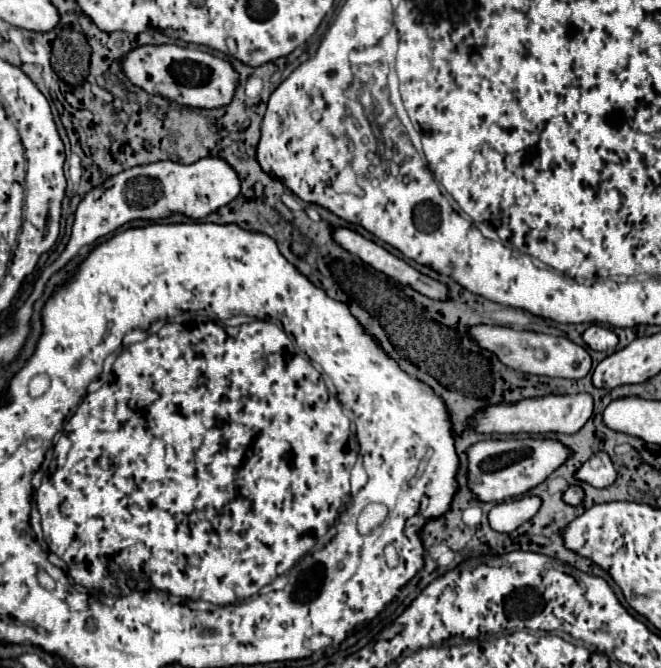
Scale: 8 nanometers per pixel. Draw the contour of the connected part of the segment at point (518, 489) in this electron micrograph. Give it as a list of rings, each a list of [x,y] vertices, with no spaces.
[[[528,437],[506,441],[480,441],[468,449],[468,485],[480,501],[506,501],[524,495],[544,483],[558,467],[572,457],[572,451],[558,439]]]

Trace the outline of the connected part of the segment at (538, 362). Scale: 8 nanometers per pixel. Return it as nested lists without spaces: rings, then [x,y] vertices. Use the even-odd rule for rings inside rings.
[[[490,325],[472,327],[470,335],[480,347],[496,353],[504,365],[508,365],[516,371],[522,371],[522,373],[564,377],[564,379],[582,379],[592,371],[590,353],[566,337],[554,337],[554,335],[534,333],[534,331],[516,331],[510,327],[490,327]]]

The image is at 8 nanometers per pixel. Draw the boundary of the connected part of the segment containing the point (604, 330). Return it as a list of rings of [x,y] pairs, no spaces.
[[[590,325],[586,331],[584,331],[584,341],[590,349],[594,351],[614,351],[618,347],[618,335],[608,329],[608,327],[600,327],[600,325]]]

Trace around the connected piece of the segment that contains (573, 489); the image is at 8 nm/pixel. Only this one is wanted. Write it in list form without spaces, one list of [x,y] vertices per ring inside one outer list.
[[[570,485],[570,487],[564,491],[564,495],[562,495],[562,501],[564,501],[566,505],[572,505],[572,507],[580,505],[582,499],[586,499],[586,493],[584,493],[584,489],[582,489],[580,485]]]

